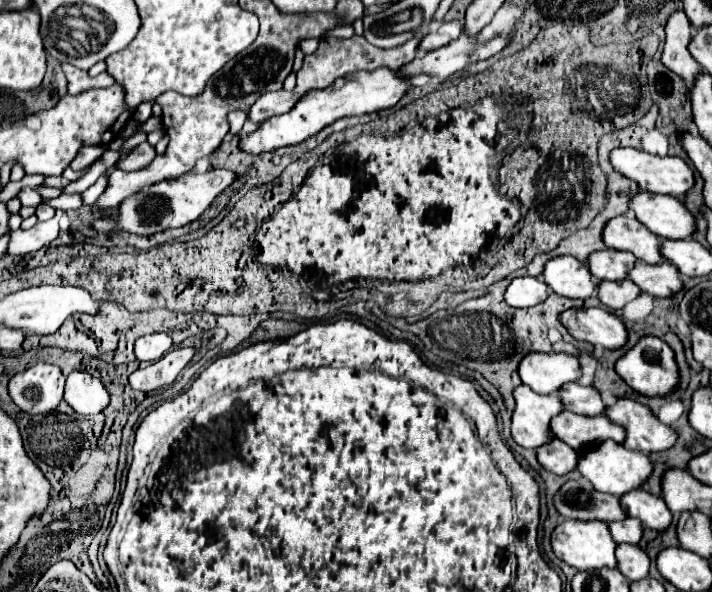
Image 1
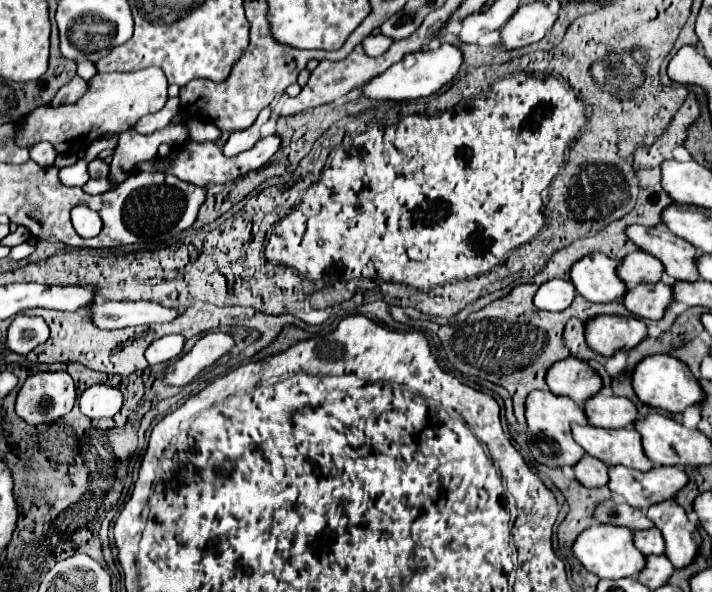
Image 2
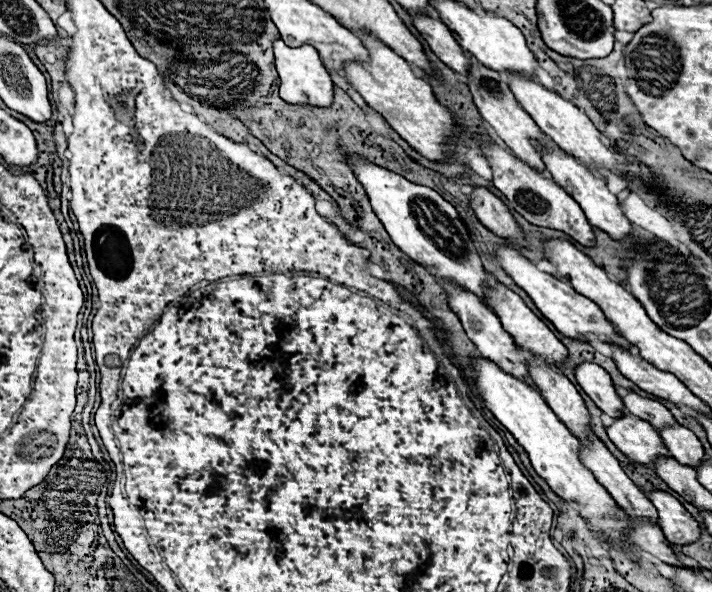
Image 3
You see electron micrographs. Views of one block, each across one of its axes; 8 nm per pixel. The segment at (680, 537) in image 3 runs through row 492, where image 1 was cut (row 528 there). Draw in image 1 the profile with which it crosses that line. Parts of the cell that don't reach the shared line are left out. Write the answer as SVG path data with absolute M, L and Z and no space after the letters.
M636 490L628 492L628 496L622 496L620 504L624 504L628 516L642 520L642 524L650 530L666 532L672 524L672 512L664 504L662 496L654 496L646 490Z

